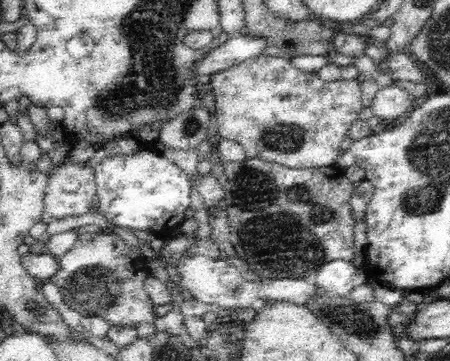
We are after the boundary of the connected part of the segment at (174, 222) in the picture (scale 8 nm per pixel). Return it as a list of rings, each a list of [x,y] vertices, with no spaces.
[[[138,138],[138,149],[130,155],[110,155],[92,167],[94,172],[94,182],[96,182],[96,204],[97,209],[108,223],[117,225],[118,228],[137,229],[154,233],[161,238],[174,236],[180,230],[181,224],[186,219],[186,211],[191,208],[190,193],[192,183],[188,175],[174,162],[162,156],[158,151],[151,149],[150,143]]]

